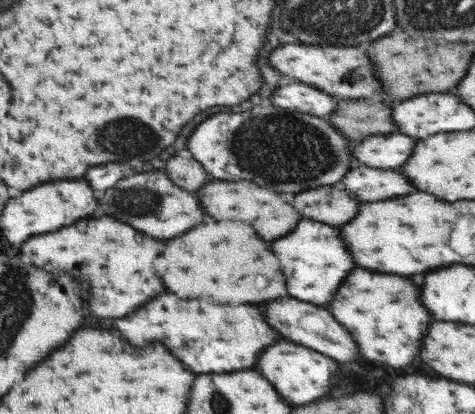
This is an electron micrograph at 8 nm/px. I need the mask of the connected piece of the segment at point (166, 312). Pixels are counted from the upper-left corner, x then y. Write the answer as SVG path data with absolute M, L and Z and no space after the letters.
M170 293L158 295L140 311L126 315L124 319L114 319L114 329L120 331L122 337L126 337L130 343L136 343L144 347L150 341L162 341L184 365L188 365L194 373L230 373L238 369L250 369L258 361L260 353L276 343L280 335L266 323L266 315L258 305L218 305L218 303L206 303L204 299L178 299Z

